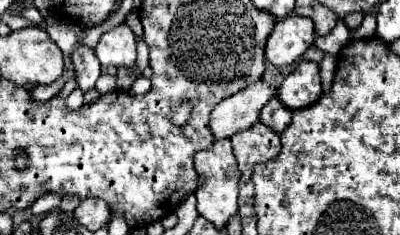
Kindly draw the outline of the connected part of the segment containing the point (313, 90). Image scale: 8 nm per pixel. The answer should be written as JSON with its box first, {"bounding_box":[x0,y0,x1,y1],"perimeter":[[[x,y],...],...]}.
{"bounding_box":[278,61,320,111],"perimeter":[[[300,61],[298,67],[284,79],[278,89],[280,101],[292,111],[316,103],[320,95],[320,67],[314,61]]]}

